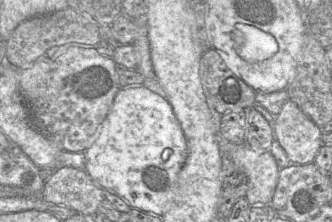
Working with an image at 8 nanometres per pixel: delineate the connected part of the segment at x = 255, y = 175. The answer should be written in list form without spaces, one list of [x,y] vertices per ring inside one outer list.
[[[217,133],[217,142],[221,153],[228,154],[238,171],[248,177],[248,189],[245,195],[250,205],[270,204],[277,185],[279,171],[274,156],[266,151],[258,151],[247,144],[234,144]]]

